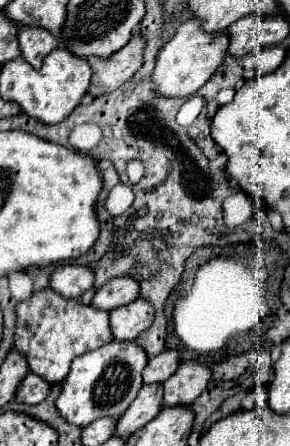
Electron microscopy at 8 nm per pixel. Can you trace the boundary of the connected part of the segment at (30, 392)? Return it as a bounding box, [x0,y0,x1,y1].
[17,373,51,405]

